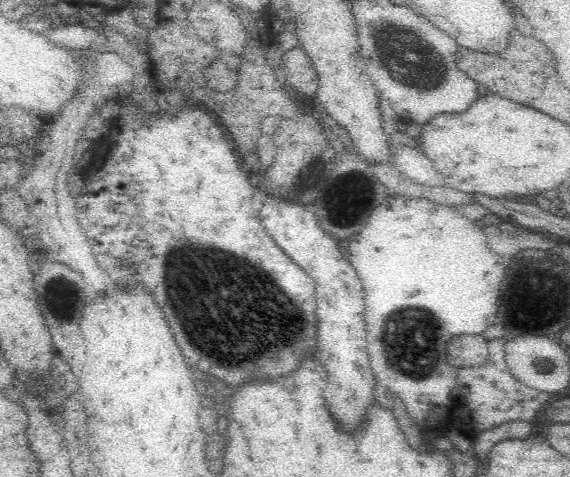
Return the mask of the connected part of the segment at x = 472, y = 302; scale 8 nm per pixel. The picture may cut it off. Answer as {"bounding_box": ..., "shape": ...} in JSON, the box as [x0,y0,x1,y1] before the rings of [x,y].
{"bounding_box":[347,194,505,434],"shape":[[[391,194],[381,206],[371,212],[367,226],[359,234],[349,238],[347,254],[365,290],[367,350],[375,378],[389,392],[397,394],[403,400],[407,412],[413,420],[417,420],[421,428],[429,428],[429,432],[435,434],[445,434],[451,426],[445,424],[445,420],[449,418],[449,400],[451,390],[455,388],[455,368],[445,366],[445,344],[449,344],[453,337],[460,334],[482,334],[496,322],[499,288],[505,280],[505,266],[501,262],[505,262],[505,259],[487,248],[483,232],[449,206],[448,201],[437,196],[423,203],[403,195]]]}

